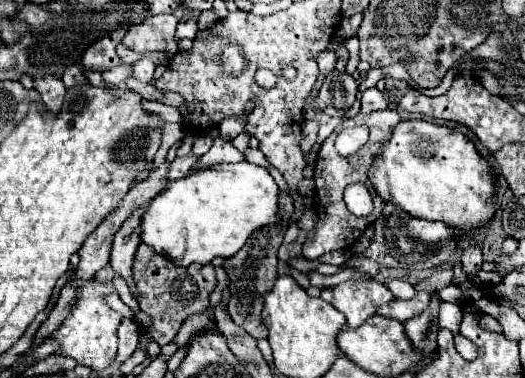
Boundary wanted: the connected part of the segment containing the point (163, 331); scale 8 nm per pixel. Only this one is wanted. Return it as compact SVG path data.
M144 244L138 246L134 256L134 278L138 286L140 310L152 318L152 326L146 328L146 332L160 346L170 344L174 340L182 322L190 314L198 314L208 308L208 296L216 288L216 274L212 264L190 264L188 268L174 266L166 256L156 254L150 246Z

